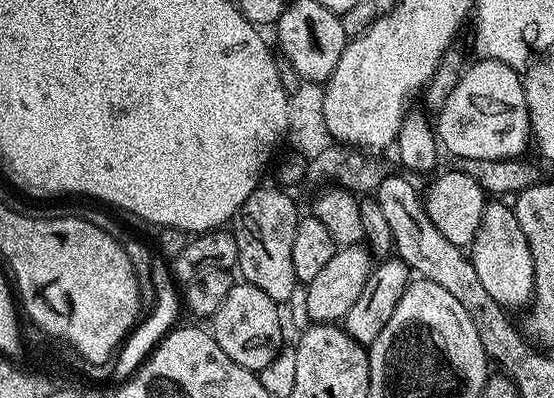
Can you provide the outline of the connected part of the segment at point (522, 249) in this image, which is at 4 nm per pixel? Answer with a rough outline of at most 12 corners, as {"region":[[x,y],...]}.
{"region":[[485,202],[470,248],[490,298],[524,309],[534,257],[515,210]]}

